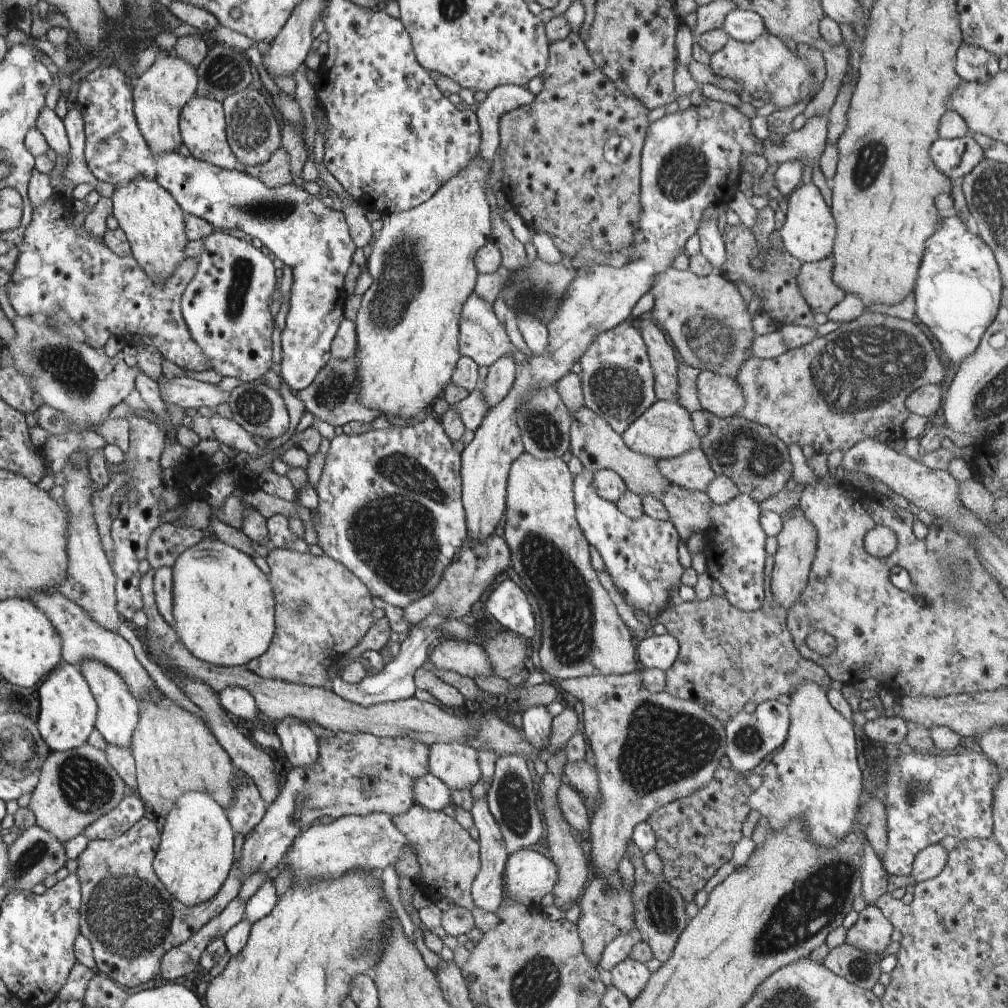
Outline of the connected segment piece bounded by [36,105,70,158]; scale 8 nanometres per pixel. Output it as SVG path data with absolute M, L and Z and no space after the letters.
M45 105L36 120L36 128L42 132L48 147L52 148L57 156L70 157L70 144L63 120L56 115L55 110Z

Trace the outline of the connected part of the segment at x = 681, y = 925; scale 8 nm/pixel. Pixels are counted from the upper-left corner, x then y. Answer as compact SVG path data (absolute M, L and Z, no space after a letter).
M628 843L626 858L634 866L634 885L632 901L634 902L635 927L642 936L642 941L646 942L652 950L653 958L665 962L670 958L674 946L684 931L687 924L685 907L687 903L662 875L652 874L645 868L643 853L634 845Z

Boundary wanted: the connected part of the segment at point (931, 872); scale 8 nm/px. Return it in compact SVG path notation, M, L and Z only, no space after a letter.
M939 843L920 850L912 864L911 876L916 883L935 878L948 861L949 852Z

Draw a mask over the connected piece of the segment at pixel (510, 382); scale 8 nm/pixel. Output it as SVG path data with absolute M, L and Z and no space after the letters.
M512 353L502 356L489 367L486 380L479 386L488 406L486 412L490 412L508 396L515 382L516 369Z

